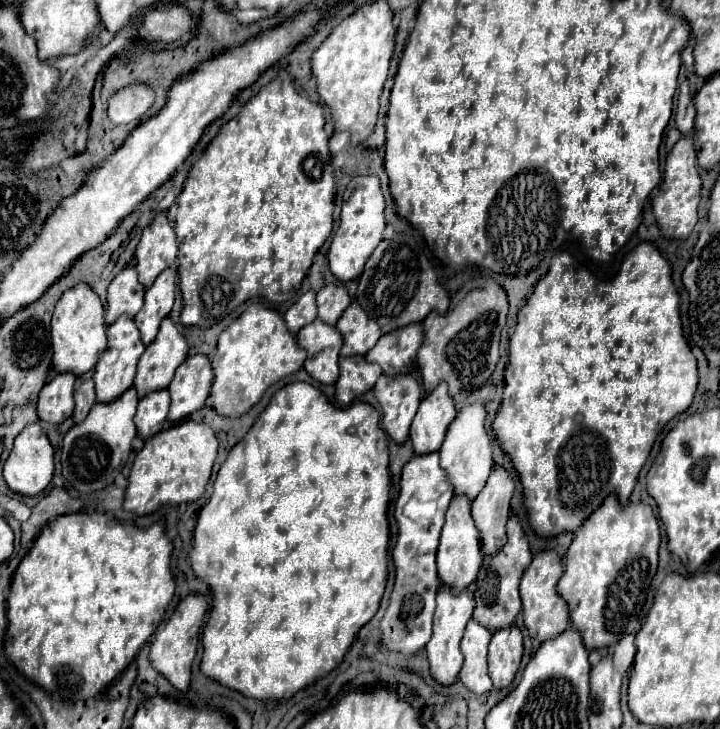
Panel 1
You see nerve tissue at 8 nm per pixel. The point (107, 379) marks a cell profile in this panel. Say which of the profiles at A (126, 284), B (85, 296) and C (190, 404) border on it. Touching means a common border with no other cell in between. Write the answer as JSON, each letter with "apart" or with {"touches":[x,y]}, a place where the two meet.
{"A":{"touches":[118,318]},"B":{"touches":[106,347]},"C":"apart"}

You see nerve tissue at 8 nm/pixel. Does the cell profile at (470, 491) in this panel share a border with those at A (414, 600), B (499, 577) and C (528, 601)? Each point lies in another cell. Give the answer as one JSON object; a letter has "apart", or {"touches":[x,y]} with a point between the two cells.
{"A":{"touches":[445,474]},"B":"apart","C":"apart"}

